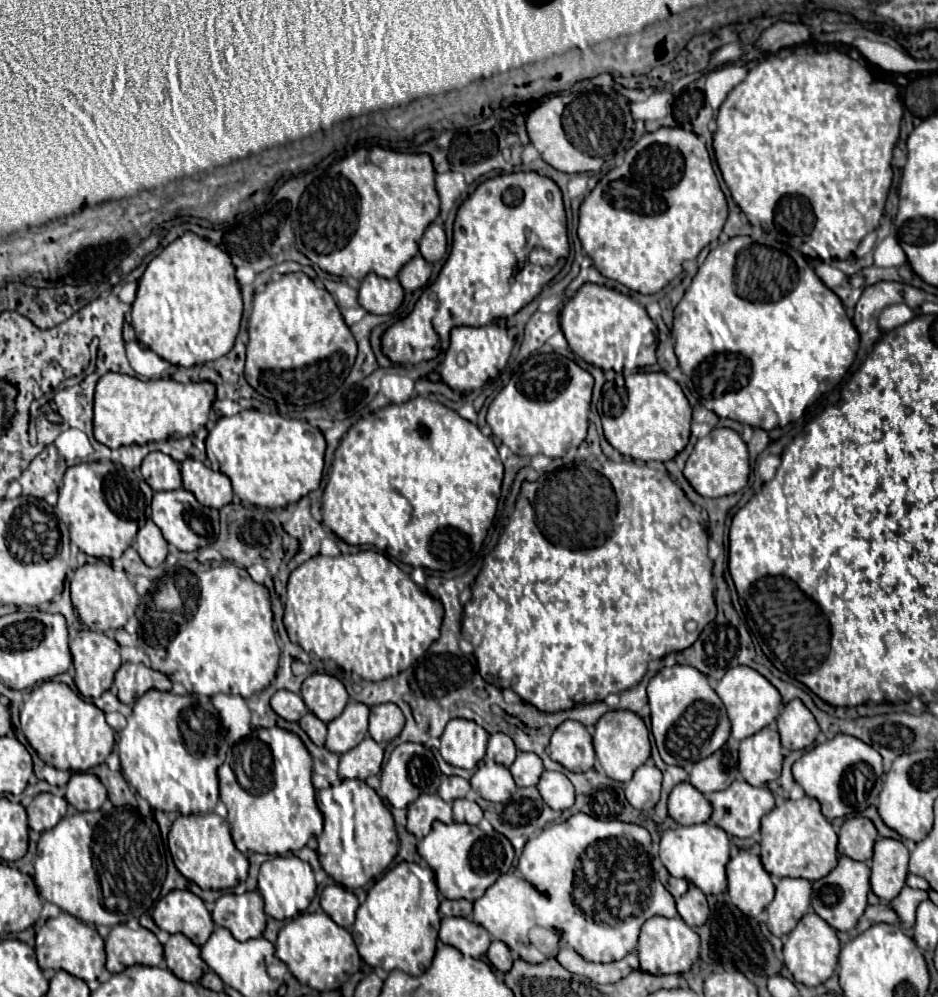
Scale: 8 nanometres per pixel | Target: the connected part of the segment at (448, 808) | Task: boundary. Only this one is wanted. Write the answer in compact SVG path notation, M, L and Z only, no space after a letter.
M420 795L414 803L408 805L408 833L422 839L430 833L432 823L452 823L452 805L442 801L438 795Z

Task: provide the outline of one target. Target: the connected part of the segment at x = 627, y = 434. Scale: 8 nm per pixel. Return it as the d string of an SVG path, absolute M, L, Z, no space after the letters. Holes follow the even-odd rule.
M664 371L658 373L634 373L626 375L628 403L620 415L602 413L602 427L608 443L632 459L642 461L670 461L686 445L690 437L692 407L682 393L680 385ZM652 423L652 425L650 425Z

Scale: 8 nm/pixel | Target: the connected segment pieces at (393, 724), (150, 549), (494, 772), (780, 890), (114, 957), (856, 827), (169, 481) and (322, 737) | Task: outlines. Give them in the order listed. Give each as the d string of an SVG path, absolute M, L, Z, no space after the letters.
M382 703L370 707L368 731L376 743L380 745L390 743L396 735L400 735L402 727L404 727L404 715L394 703Z
M146 521L146 525L138 531L134 547L148 567L162 565L168 555L168 543L164 541L162 531L152 521Z
M482 763L470 783L482 799L493 803L508 803L516 791L510 771L496 763Z
M780 879L776 885L776 897L768 905L768 929L776 937L788 935L796 923L808 913L810 907L810 883L806 879Z
M116 925L110 929L106 939L106 969L110 973L120 973L130 965L150 965L162 963L162 945L156 935L144 927L130 929L126 925Z
M854 817L844 821L838 833L838 853L856 861L868 861L878 833L870 819Z
M152 451L142 461L142 477L154 491L172 491L182 487L180 477L180 463L174 461L170 455Z
M306 713L298 723L300 723L302 731L306 731L306 735L312 739L312 743L316 743L318 747L324 745L324 741L326 741L326 723L322 723L312 713Z

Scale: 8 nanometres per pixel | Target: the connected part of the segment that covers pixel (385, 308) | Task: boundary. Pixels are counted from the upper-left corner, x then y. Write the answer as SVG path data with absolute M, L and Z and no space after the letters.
M368 273L360 283L360 305L374 315L394 313L404 301L404 289L398 279L384 279L376 273Z

